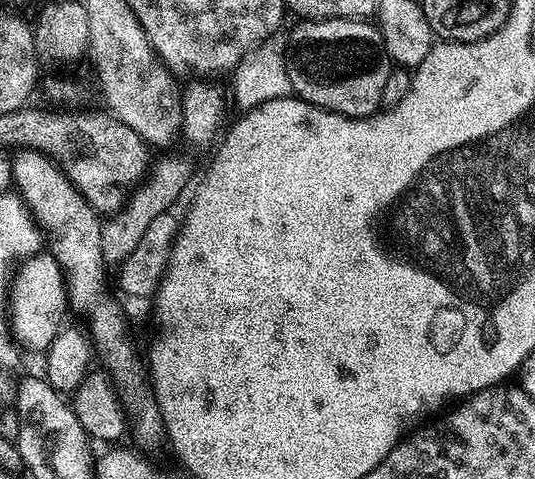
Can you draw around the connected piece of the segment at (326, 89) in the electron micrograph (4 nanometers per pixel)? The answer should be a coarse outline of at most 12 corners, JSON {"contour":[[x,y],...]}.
{"contour":[[369,20],[298,23],[291,90],[345,117],[382,109],[392,70]]}

